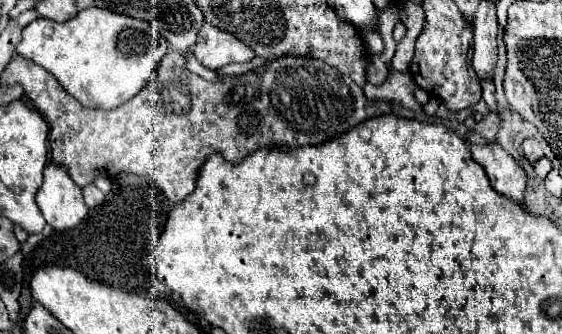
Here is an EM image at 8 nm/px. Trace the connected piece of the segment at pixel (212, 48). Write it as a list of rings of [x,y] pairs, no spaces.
[[[209,23],[201,27],[199,39],[195,47],[191,47],[191,53],[203,67],[211,71],[231,63],[249,63],[255,57],[251,47],[241,43],[235,35],[229,35]]]

